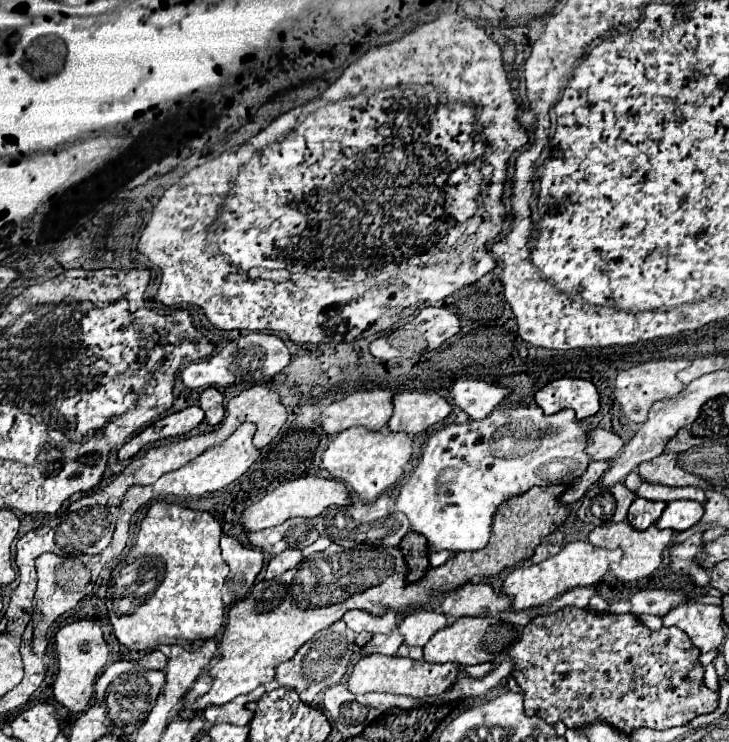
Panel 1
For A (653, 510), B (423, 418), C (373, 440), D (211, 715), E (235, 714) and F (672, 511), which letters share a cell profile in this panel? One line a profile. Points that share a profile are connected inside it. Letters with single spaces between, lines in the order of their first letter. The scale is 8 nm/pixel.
A
B
C
D E
F

